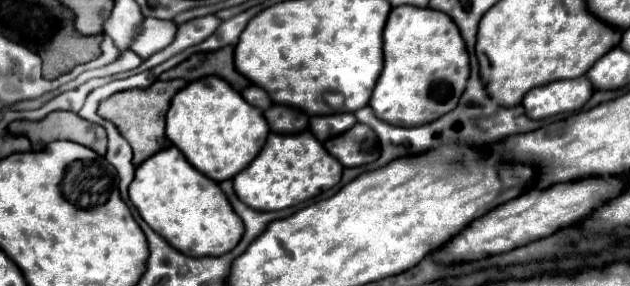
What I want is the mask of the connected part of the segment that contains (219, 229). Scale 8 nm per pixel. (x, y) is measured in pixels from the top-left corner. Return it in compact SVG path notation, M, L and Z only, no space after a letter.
M170 145L170 147L166 147L158 153L154 153L142 165L138 165L136 177L130 183L130 201L138 209L140 217L156 233L166 237L166 241L170 241L170 245L174 245L176 249L180 249L186 255L194 255L194 257L224 255L224 253L232 251L238 245L238 241L242 239L242 233L244 233L244 223L234 213L234 209L228 203L228 199L226 199L224 191L220 189L220 185L216 181L212 181L210 177L202 175L198 169L194 169L176 145Z

